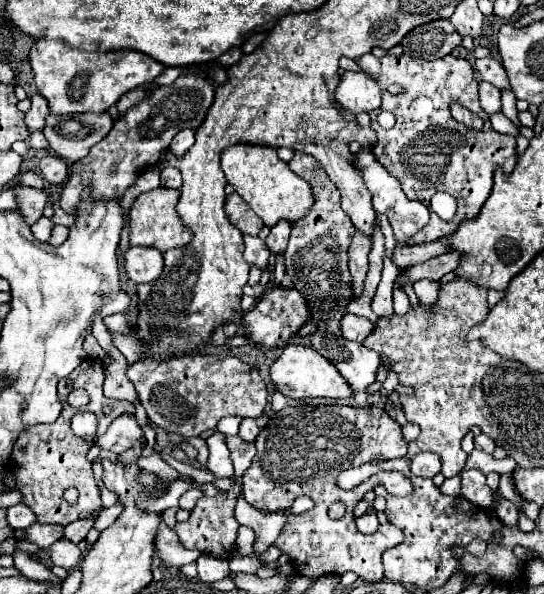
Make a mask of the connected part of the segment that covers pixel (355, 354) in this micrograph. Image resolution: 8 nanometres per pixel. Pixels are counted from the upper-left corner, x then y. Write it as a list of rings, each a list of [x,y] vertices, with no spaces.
[[[295,151],[293,159],[289,161],[289,169],[313,187],[315,207],[313,211],[309,211],[309,215],[299,219],[299,223],[291,225],[291,239],[285,253],[287,275],[293,281],[293,289],[297,289],[307,299],[307,323],[313,323],[317,327],[317,331],[311,335],[313,349],[329,359],[337,367],[337,371],[343,373],[345,379],[349,379],[353,391],[365,391],[375,381],[377,367],[381,365],[379,353],[367,349],[363,343],[347,341],[341,337],[341,319],[347,313],[347,305],[353,301],[349,245],[355,235],[355,227],[349,215],[341,209],[337,185],[327,177],[317,159],[303,151]]]

